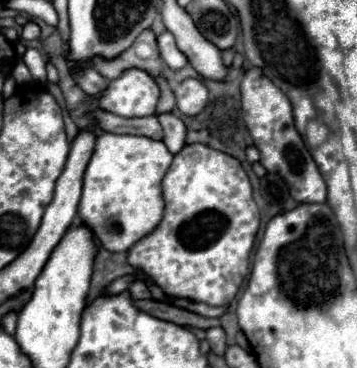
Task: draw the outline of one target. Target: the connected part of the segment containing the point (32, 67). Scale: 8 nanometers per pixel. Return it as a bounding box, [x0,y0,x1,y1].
[23,47,47,85]

